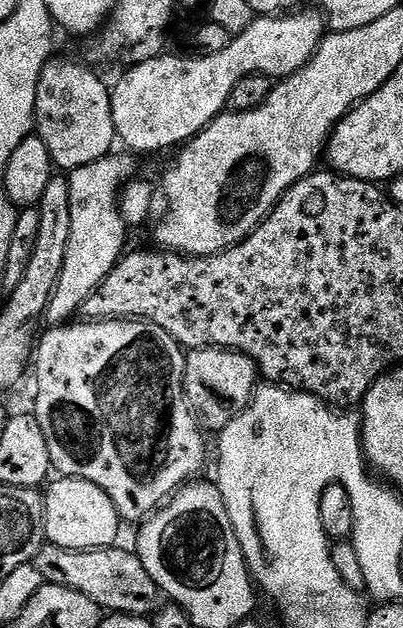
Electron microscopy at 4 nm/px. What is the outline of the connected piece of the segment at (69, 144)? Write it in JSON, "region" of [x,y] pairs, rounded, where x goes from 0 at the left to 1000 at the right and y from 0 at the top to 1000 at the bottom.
{"region":[[[139,88],[119,96],[102,111],[102,124],[92,131],[87,151],[87,204],[92,213],[112,226],[127,247],[127,260],[139,269],[174,277],[201,264],[221,264],[278,247],[283,229],[290,229],[280,175],[275,174],[278,142],[243,121],[233,107],[213,100],[194,102],[186,96],[164,96],[161,91]]]}

